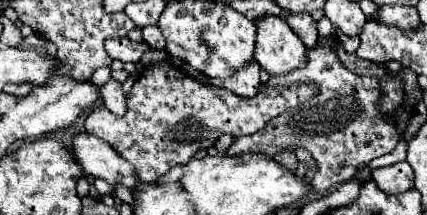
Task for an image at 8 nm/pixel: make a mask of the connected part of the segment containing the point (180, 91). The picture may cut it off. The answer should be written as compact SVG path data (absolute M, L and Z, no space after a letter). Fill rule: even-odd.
M162 60L162 62L146 66L140 72L138 80L134 82L132 96L126 100L126 114L124 116L114 116L108 108L98 106L88 114L85 120L85 131L106 140L120 156L124 156L136 168L136 174L140 176L142 182L156 182L172 166L186 164L198 150L214 146L218 136L230 134L230 136L238 138L238 136L254 134L254 132L262 130L270 118L276 118L278 114L282 114L282 112L286 112L302 102L308 102L316 94L318 94L318 86L312 82L292 84L288 88L270 88L262 82L258 88L258 94L254 98L242 98L230 90L202 84L196 78L192 78L190 74L186 74L184 70L180 70L178 66L174 66L172 62Z

